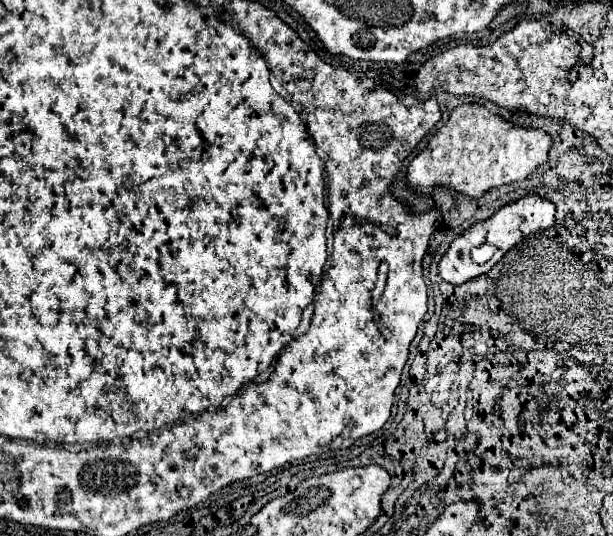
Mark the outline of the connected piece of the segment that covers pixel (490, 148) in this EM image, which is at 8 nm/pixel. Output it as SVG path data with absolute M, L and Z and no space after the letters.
M482 104L458 106L448 122L430 136L428 146L410 162L408 182L420 194L432 192L436 186L454 188L466 196L478 198L486 190L502 184L520 182L548 160L552 136L542 128L524 128L504 120Z

